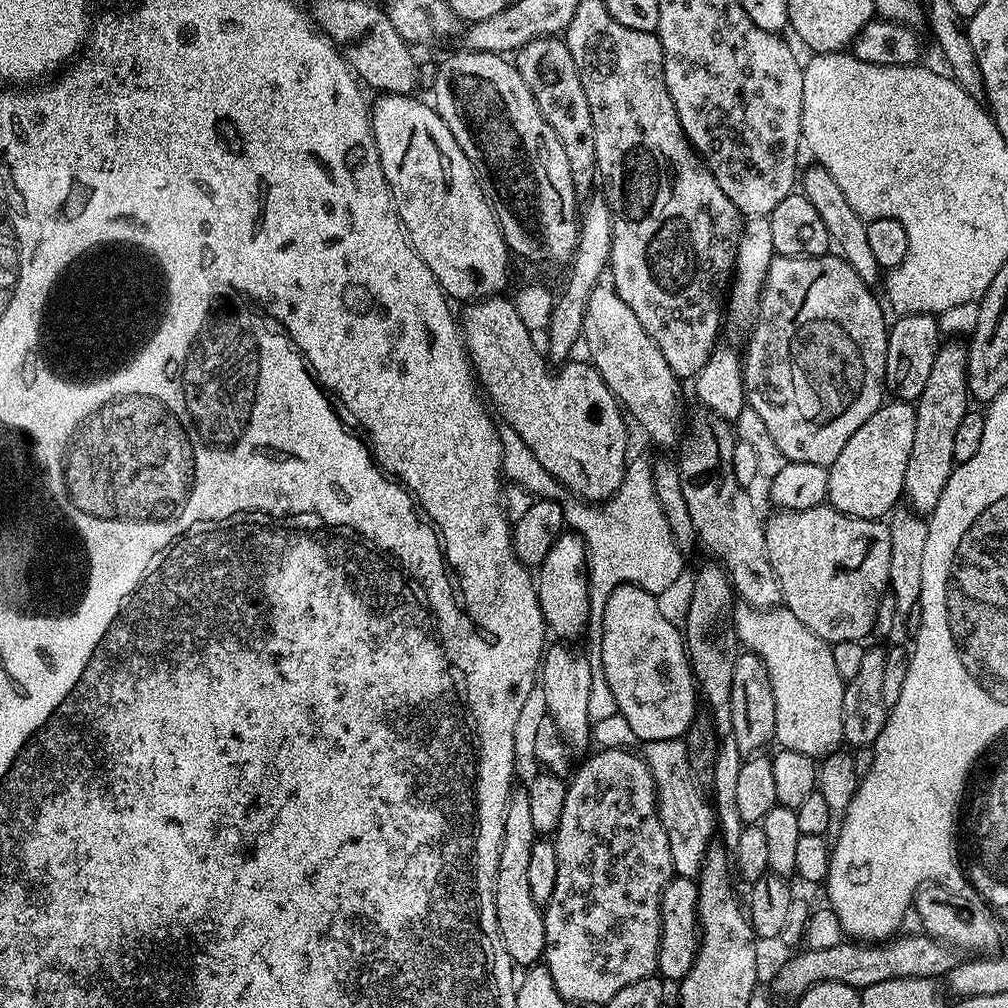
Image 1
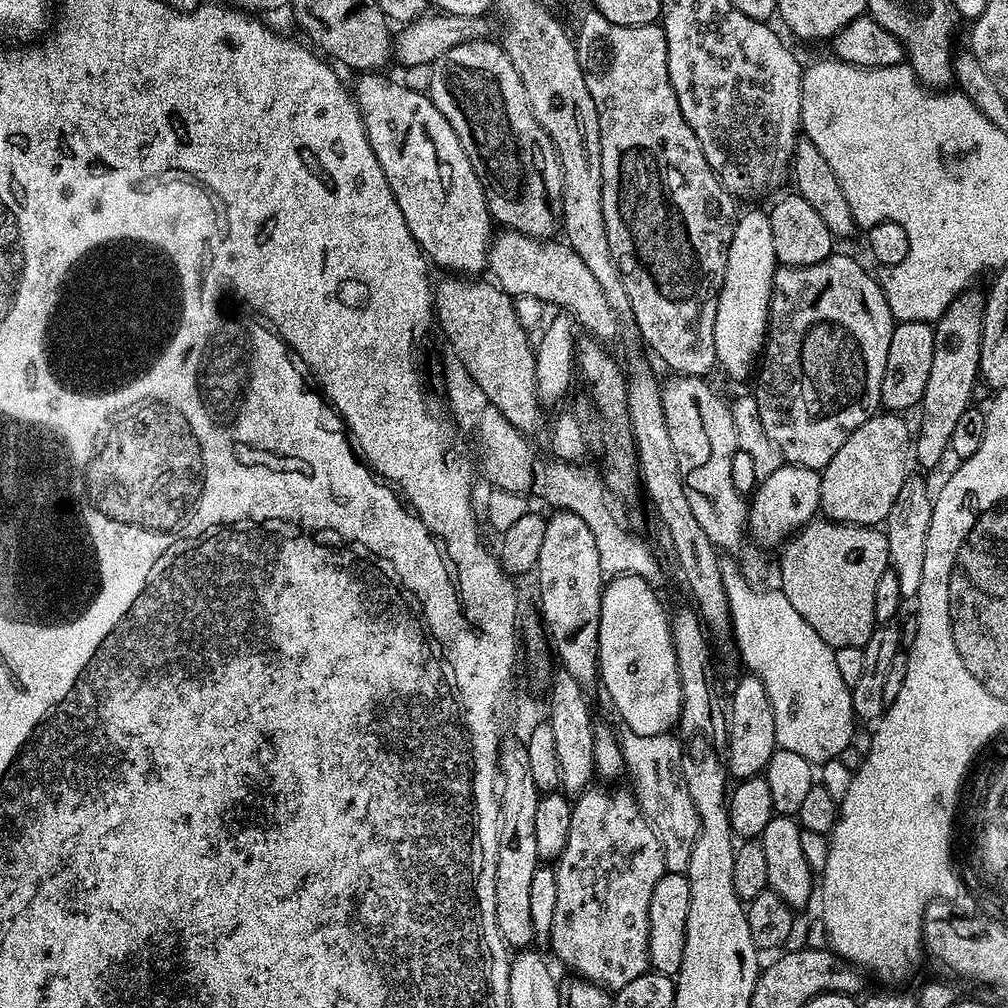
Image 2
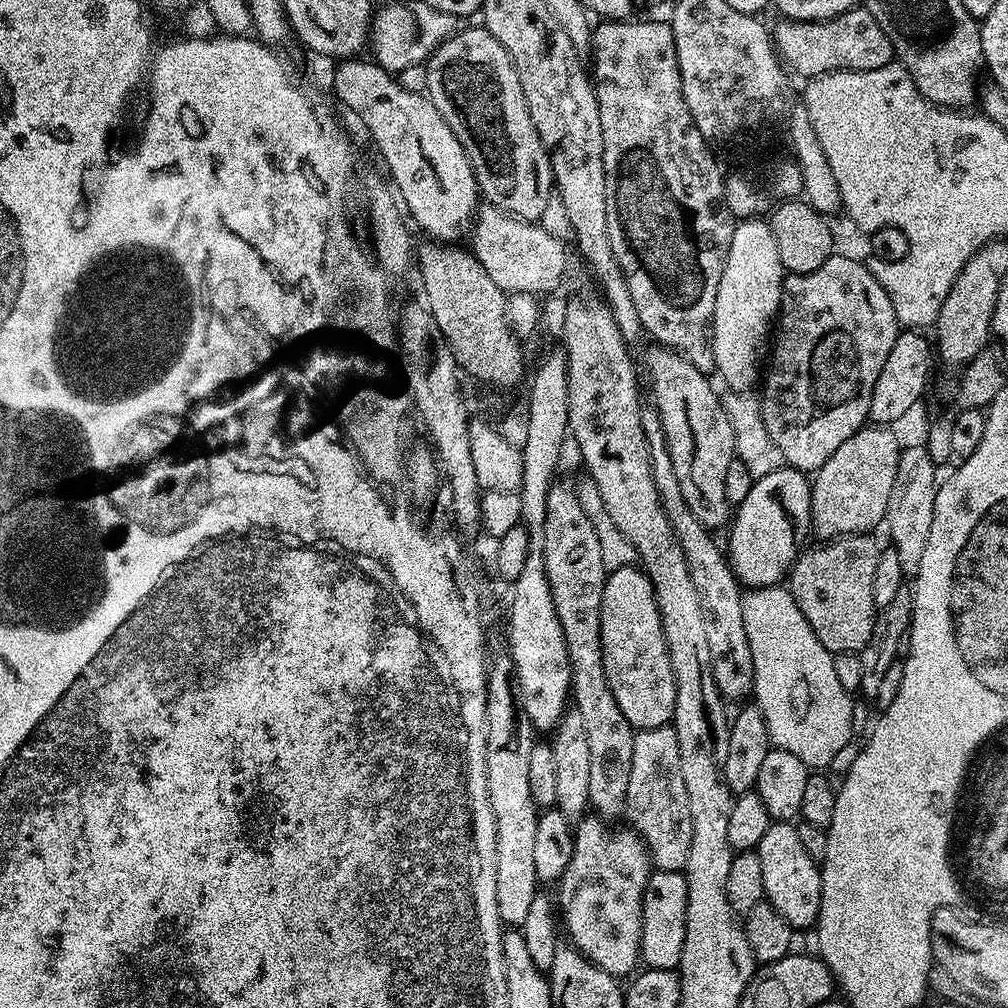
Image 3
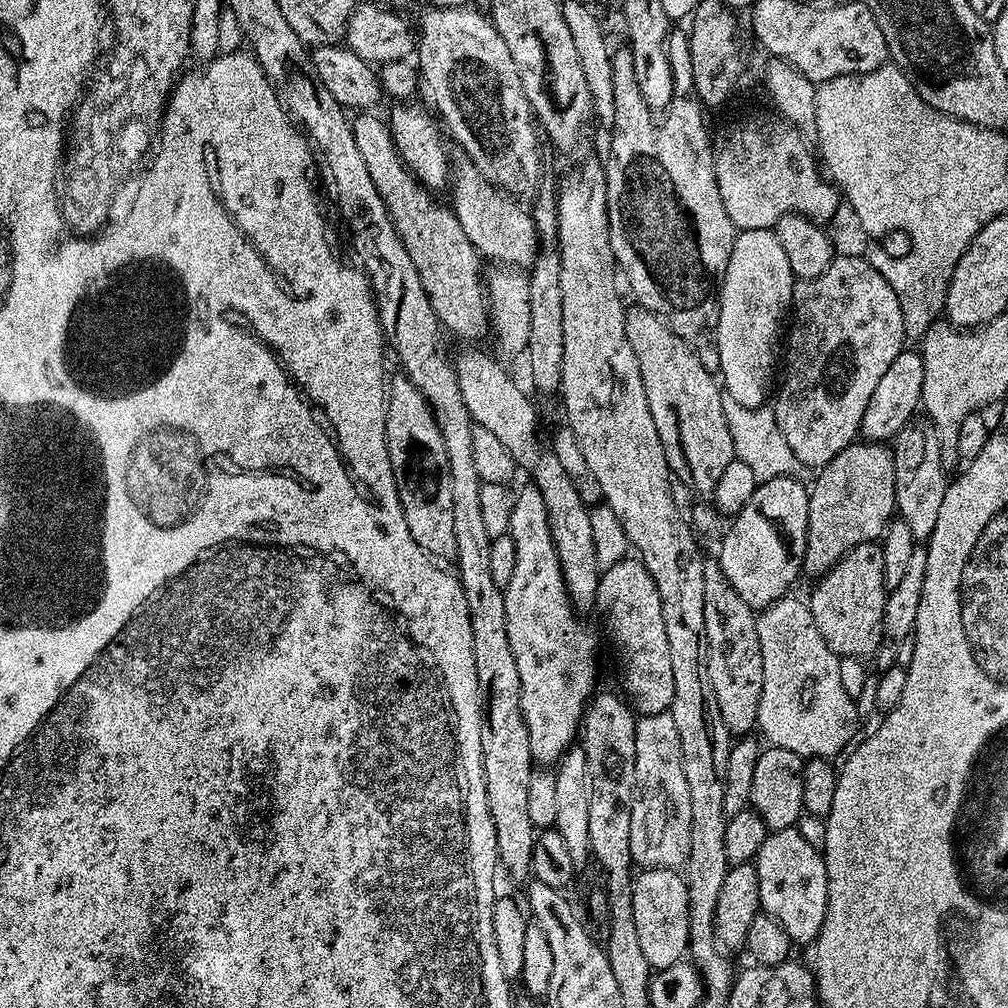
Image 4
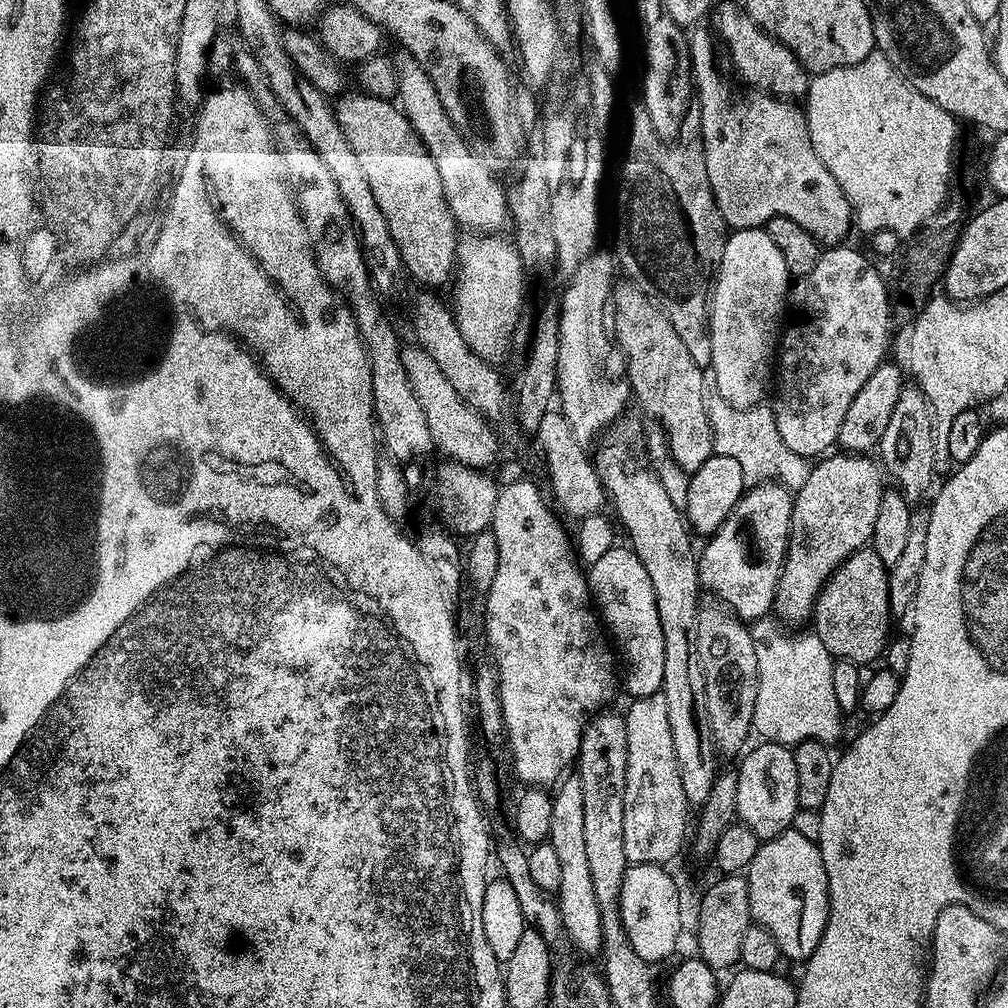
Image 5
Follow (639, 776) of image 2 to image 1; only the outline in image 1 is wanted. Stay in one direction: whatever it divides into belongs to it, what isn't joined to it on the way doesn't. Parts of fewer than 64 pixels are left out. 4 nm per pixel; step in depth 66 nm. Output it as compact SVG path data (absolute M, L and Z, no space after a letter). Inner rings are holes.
M683 739L645 740L642 755L656 783L656 809L670 841L672 871L677 876L699 877L708 845L714 840L714 808L696 785L698 780L690 766L688 748Z

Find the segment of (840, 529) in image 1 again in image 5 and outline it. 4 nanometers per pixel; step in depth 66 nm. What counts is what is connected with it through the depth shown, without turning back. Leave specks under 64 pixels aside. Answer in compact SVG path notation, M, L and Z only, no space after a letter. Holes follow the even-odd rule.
M865 546L857 550L824 584L824 589L816 600L814 633L836 660L849 660L851 664L865 666L864 664L872 664L879 656L881 659L885 655L890 643L888 627L894 621L888 593L889 571L889 565L878 558L875 550L871 546Z

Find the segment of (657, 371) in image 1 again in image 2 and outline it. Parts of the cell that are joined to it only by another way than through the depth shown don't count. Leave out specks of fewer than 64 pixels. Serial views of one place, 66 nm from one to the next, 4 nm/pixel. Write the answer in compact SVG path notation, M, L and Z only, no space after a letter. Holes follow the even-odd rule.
M501 231L493 239L488 250L487 271L492 272L491 279L499 288L513 298L528 297L536 299L544 306L557 304L560 310L567 310L574 317L581 329L585 328L589 337L600 342L609 342L618 333L616 312L606 302L602 286L590 274L590 266L578 258L578 254L568 247L567 243L555 244L555 239L536 240L521 232Z

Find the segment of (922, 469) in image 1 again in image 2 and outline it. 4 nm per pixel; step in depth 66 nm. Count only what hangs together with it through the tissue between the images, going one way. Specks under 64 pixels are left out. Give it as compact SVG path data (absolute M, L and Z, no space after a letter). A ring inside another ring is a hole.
M976 286L969 287L967 292L960 292L954 302L950 302L948 309L941 314L939 320L935 321L932 333L934 334L934 362L930 362L930 374L926 377L926 390L922 394L918 405L920 412L920 433L914 436L914 460L924 468L932 468L944 452L949 451L948 443L950 434L954 434L954 426L961 414L973 403L972 391L978 385L980 374L980 343L982 342L982 322L984 321L984 301L986 299L983 291L979 292Z

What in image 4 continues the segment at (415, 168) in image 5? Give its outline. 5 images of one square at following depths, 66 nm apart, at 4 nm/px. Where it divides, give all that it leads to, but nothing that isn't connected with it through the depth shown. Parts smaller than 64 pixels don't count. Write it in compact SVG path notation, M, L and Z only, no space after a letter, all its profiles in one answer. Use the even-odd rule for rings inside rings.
M360 114L352 120L354 142L358 142L366 170L370 170L370 178L398 230L398 238L402 238L402 246L406 254L410 254L410 262L414 262L414 270L418 270L422 290L426 290L426 298L430 298L430 306L440 319L441 329L449 337L457 336L460 340L487 337L490 321L486 280L482 272L480 276L480 253L470 238L466 238L466 230L462 230L451 207L435 204L431 198L433 195L408 171L385 121L372 115L376 114Z

